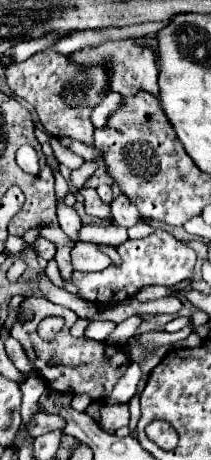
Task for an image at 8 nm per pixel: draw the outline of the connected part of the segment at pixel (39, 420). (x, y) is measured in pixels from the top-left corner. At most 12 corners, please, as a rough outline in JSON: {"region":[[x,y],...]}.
{"region":[[33,416],[29,424],[31,436],[51,430],[65,430],[63,416]]}

